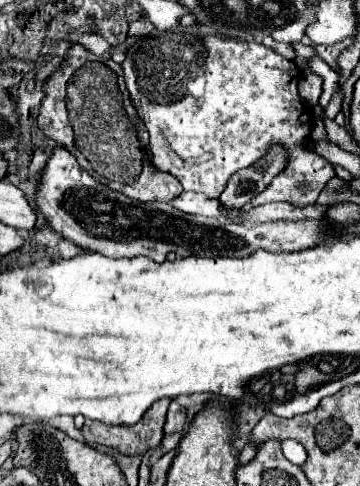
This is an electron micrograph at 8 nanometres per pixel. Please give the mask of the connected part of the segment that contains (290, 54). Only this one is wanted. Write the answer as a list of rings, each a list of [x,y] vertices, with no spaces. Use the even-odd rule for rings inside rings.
[[[267,38],[267,40],[263,40],[263,46],[267,46],[267,48],[275,50],[277,54],[281,54],[281,56],[283,56],[283,58],[287,58],[287,60],[295,60],[295,50],[293,50],[293,46],[291,46],[291,44],[279,44],[279,42],[275,42],[275,40]]]

